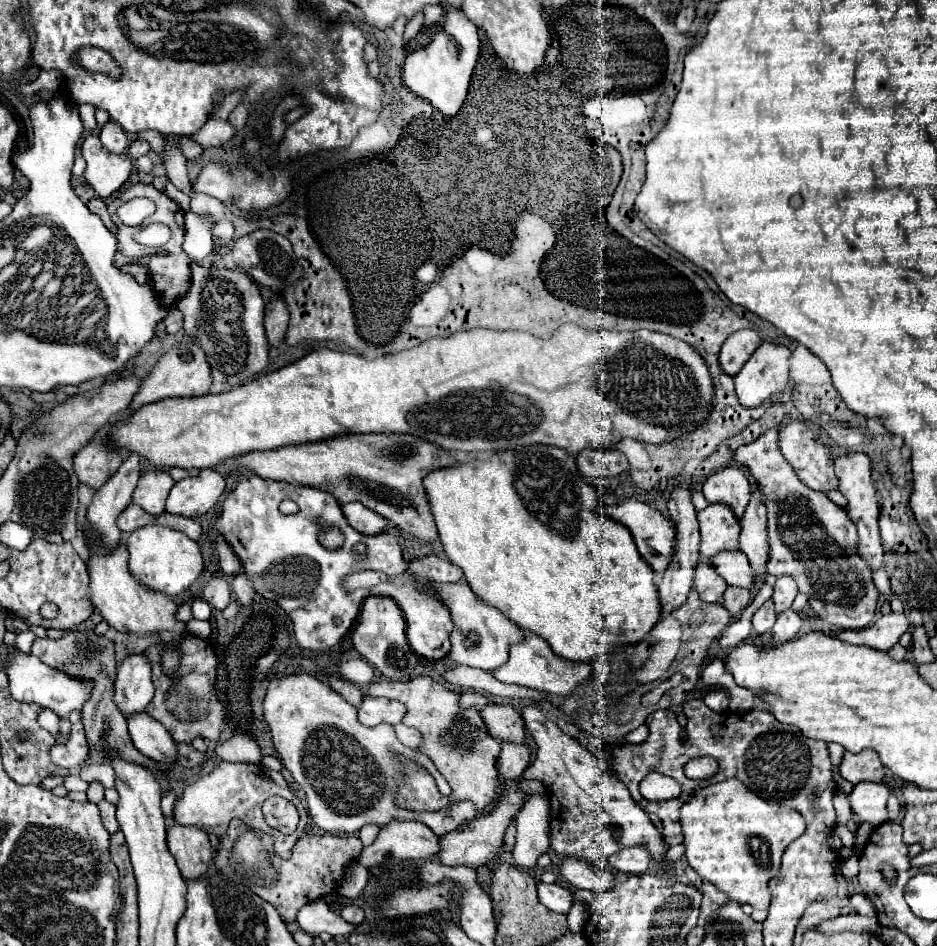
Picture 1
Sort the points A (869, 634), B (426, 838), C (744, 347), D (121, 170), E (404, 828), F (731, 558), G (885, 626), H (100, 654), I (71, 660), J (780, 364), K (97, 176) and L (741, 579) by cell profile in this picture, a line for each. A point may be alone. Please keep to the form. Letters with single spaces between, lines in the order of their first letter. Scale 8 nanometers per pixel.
A G
B E
C
D K
F L
H I
J

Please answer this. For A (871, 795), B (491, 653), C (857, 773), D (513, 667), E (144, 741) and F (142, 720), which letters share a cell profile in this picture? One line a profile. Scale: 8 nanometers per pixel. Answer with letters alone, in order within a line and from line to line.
A
B
C
D
E F

